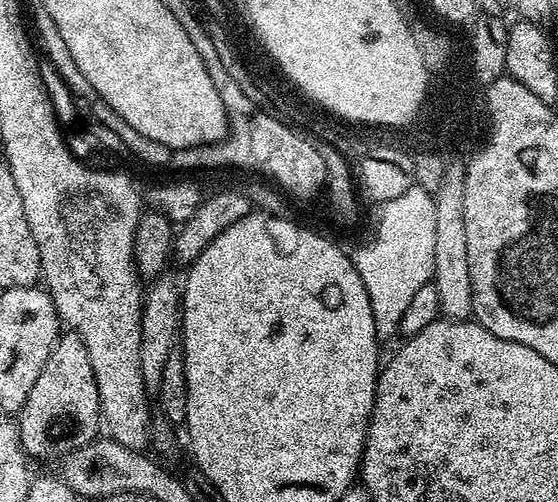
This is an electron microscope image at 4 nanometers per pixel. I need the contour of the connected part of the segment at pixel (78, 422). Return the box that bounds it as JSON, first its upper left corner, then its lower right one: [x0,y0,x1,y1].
[21,331,102,462]

